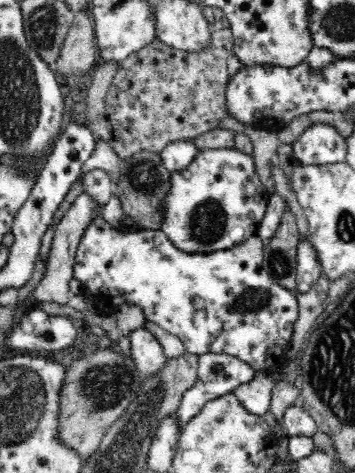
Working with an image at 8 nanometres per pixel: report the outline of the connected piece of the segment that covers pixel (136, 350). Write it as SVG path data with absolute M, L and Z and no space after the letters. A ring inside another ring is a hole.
M140 327L129 332L129 338L131 360L136 363L138 370L146 375L160 372L168 358L155 336L145 327Z

